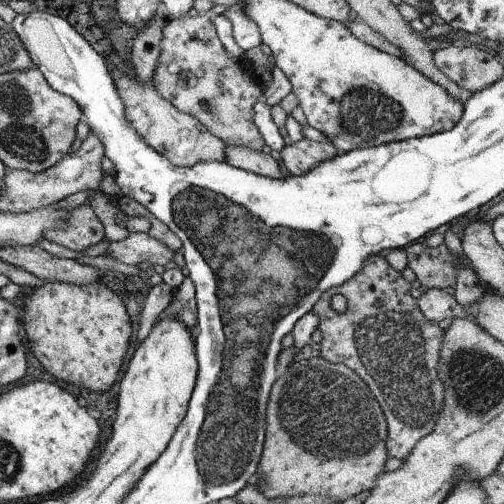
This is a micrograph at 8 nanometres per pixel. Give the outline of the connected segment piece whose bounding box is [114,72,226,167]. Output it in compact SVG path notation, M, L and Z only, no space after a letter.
M114 72L114 74L118 76L118 84L116 86L118 86L120 100L124 103L128 122L144 138L144 142L147 142L148 146L151 146L158 154L164 155L172 164L182 167L191 167L202 161L226 161L226 143L214 136L197 118L185 112L180 112L154 88L154 84L150 80L148 82L140 82L137 77L122 76L120 72Z

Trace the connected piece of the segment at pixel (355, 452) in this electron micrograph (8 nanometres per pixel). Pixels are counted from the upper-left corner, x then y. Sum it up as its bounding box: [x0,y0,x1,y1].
[260,356,388,501]

